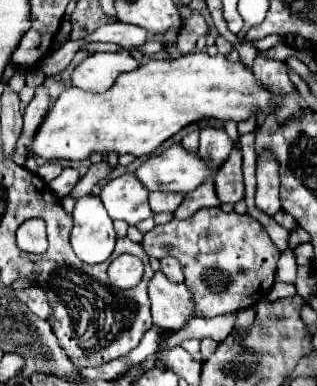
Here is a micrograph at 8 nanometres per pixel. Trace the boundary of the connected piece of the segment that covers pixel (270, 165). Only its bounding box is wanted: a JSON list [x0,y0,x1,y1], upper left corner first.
[255,150,281,216]

